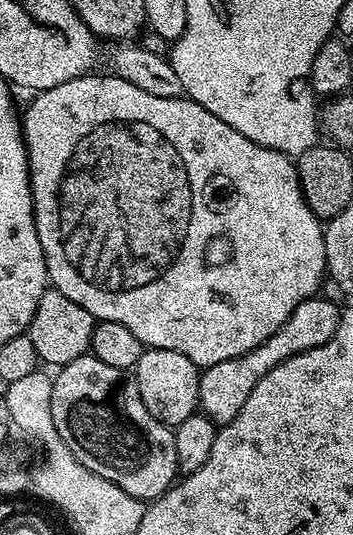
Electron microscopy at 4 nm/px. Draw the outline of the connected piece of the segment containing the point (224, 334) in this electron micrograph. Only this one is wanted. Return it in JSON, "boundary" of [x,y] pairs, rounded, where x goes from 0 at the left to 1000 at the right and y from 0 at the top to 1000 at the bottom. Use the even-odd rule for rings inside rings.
{"boundary":[[[278,136],[229,140],[204,151],[181,151],[181,159],[159,159],[133,170],[105,172],[88,183],[96,187],[88,189],[85,202],[59,217],[62,250],[74,264],[74,292],[85,303],[85,351],[96,370],[96,411],[119,471],[130,482],[130,510],[150,542],[181,548],[181,555],[193,555],[193,563],[215,563],[215,570],[238,570],[238,578],[249,578],[249,585],[261,585],[261,593],[272,600],[329,600],[340,607],[363,607],[363,615],[374,615],[374,622],[385,622],[385,630],[397,630],[397,637],[416,650],[487,652],[487,660],[521,660],[521,667],[533,667],[533,675],[552,679],[564,690],[612,682],[646,667],[680,667],[691,660],[725,652],[748,637],[759,637],[759,630],[771,630],[771,622],[782,622],[782,615],[793,615],[793,607],[805,607],[805,600],[816,600],[816,593],[844,570],[904,550],[901,535],[912,529],[912,512],[926,512],[929,507],[918,417],[915,411],[890,404],[884,391],[873,391],[873,383],[861,376],[836,299],[782,279],[759,279],[748,271],[731,271],[725,264],[708,264],[703,256],[691,256],[691,249],[669,249],[669,241],[657,241],[657,234],[635,234],[635,226],[623,226],[623,219],[589,211],[589,204],[578,204],[578,196],[567,196],[555,189],[524,181],[442,181],[431,174],[408,174],[408,166],[385,166],[385,159],[351,151],[334,140],[297,138],[289,142],[278,142]]]}

